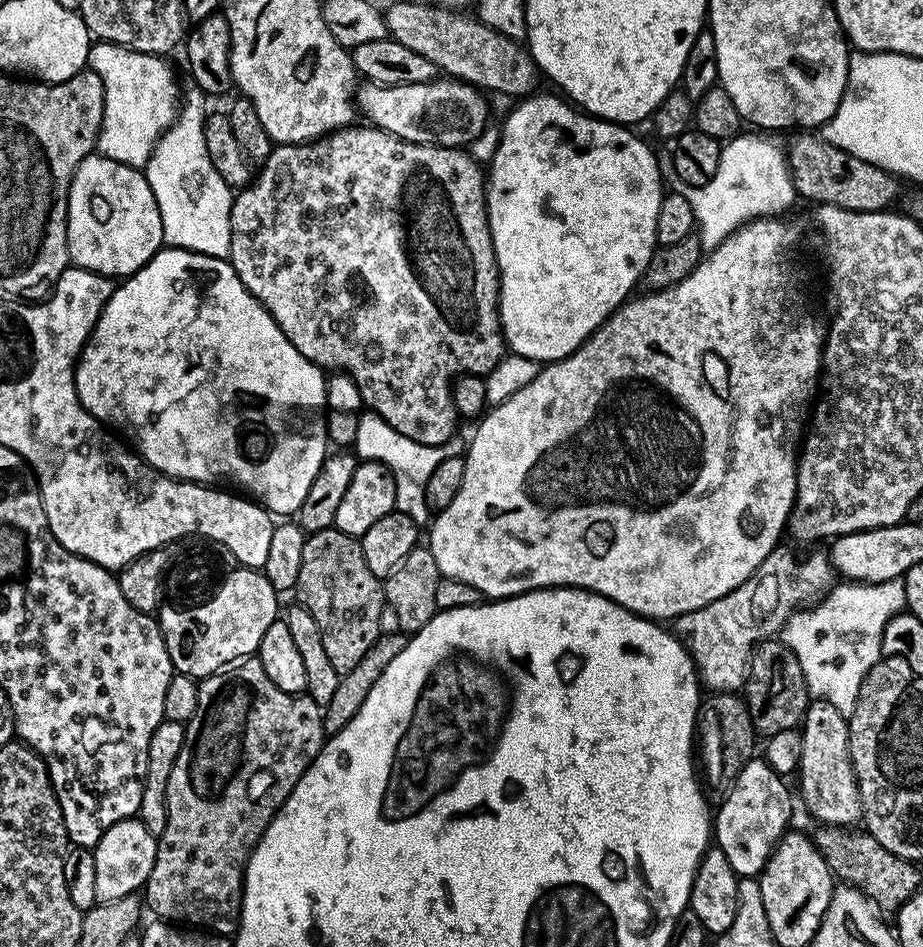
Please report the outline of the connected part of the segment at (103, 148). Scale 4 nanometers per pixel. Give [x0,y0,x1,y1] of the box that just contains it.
[87,42,178,169]

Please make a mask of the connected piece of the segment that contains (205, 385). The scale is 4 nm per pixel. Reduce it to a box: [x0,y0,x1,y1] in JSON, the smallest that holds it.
[75,246,330,518]

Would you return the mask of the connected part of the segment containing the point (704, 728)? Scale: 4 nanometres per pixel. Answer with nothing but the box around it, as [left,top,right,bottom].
[698,692,758,793]

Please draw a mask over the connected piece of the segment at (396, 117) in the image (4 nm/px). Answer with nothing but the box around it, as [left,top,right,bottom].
[358,78,488,148]

